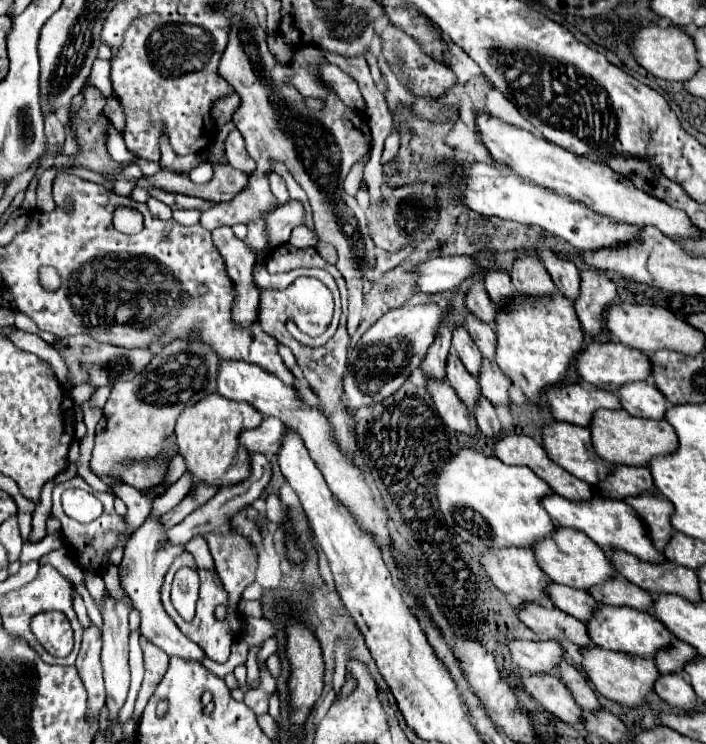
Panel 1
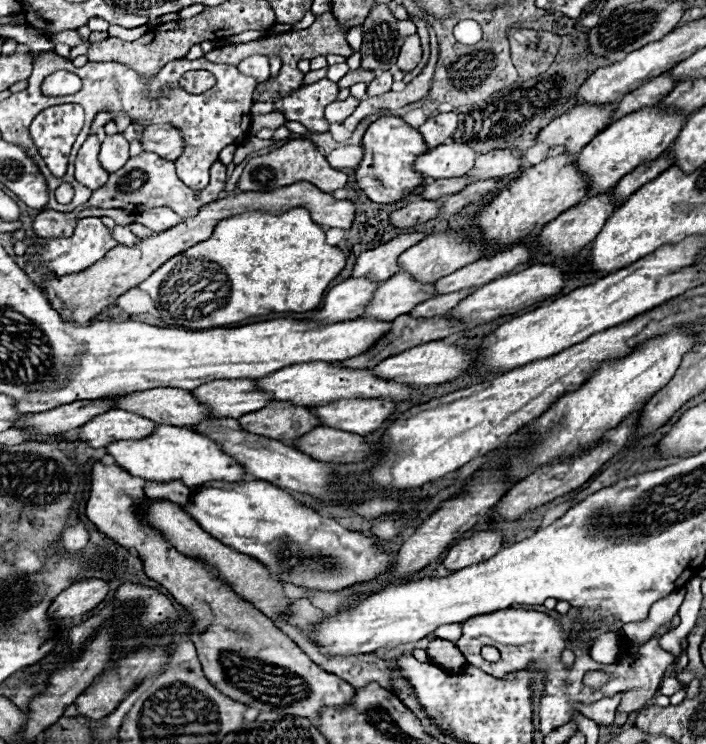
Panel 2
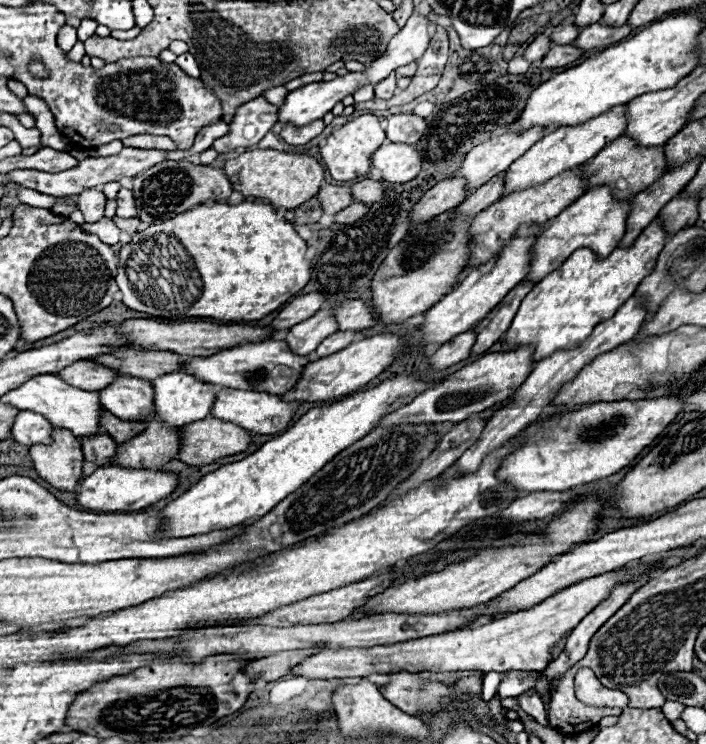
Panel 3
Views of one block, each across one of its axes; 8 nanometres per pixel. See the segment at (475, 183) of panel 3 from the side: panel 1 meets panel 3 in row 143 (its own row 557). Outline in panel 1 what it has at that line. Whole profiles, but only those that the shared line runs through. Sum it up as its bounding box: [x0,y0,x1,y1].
[480,548,552,606]

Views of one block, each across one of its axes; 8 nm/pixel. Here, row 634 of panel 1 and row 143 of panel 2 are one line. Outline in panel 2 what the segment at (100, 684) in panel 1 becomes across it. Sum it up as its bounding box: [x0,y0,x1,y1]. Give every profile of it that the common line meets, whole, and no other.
[76,136,108,190]

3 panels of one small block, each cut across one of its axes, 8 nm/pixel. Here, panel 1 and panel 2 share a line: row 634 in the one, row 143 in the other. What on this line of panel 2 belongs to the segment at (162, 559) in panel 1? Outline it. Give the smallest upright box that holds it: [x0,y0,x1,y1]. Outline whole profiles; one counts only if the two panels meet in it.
[142,124,184,160]

